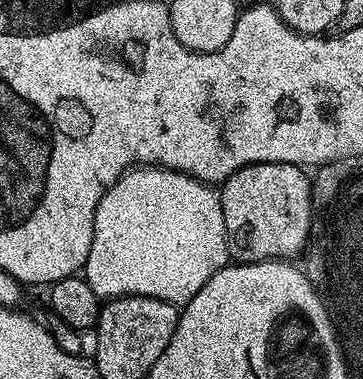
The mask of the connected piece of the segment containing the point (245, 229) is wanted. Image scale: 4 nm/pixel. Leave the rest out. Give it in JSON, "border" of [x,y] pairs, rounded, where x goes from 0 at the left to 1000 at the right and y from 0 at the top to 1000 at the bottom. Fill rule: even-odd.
{"border":[[[711,427],[667,438],[612,483],[603,536],[614,551],[625,657],[639,683],[669,697],[725,697],[738,686],[802,686],[846,646],[857,575],[860,472],[821,438],[793,427]]]}

